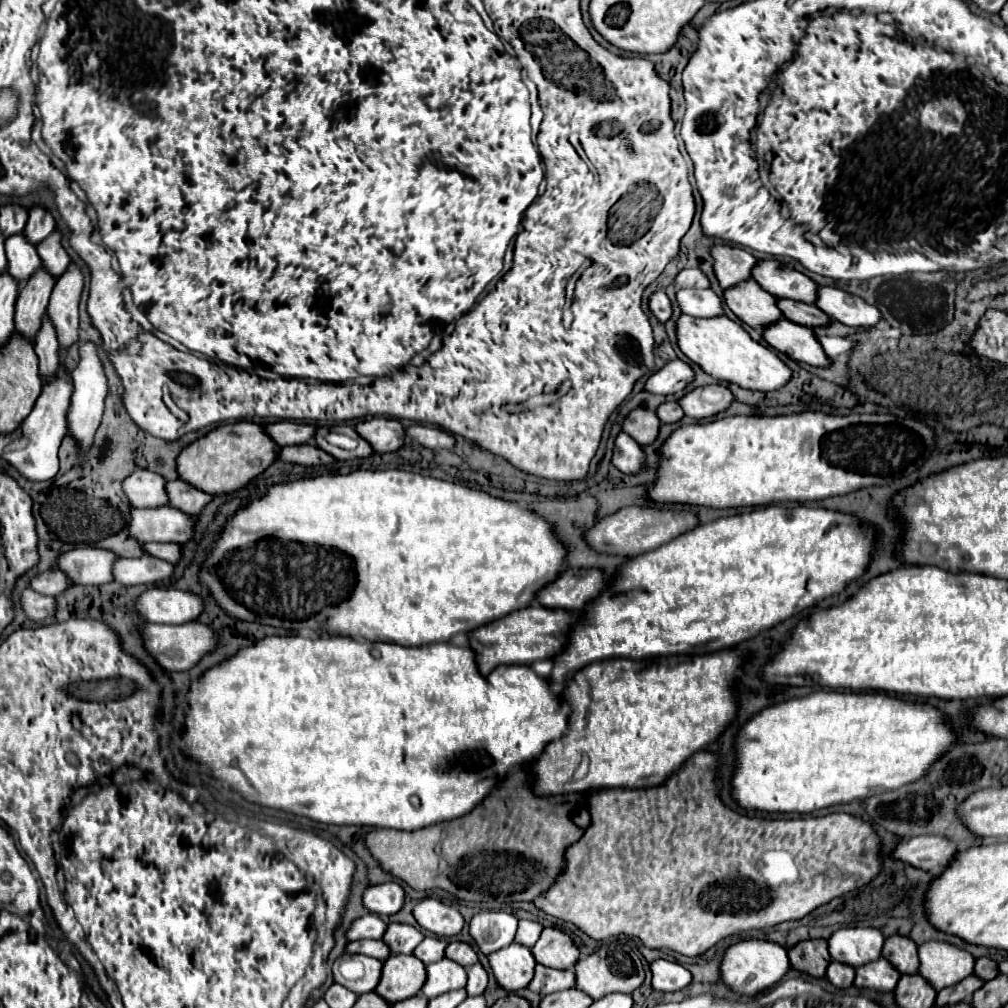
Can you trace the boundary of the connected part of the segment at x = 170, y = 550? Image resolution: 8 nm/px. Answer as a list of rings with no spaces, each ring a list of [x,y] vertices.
[[[145,543],[145,553],[165,559],[169,563],[179,563],[179,559],[183,555],[183,547],[175,545],[175,543]]]

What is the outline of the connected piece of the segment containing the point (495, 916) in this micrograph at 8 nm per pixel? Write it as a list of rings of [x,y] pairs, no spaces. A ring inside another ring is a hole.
[[[481,911],[471,919],[469,933],[479,949],[489,955],[513,943],[517,933],[517,917],[505,911]]]

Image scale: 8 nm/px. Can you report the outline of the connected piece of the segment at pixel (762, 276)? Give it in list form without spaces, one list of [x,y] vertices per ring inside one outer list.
[[[759,261],[753,279],[773,297],[813,305],[817,301],[817,283],[791,267],[775,267],[775,261]]]

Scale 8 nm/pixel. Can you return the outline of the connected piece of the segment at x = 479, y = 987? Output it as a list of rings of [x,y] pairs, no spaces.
[[[475,963],[475,965],[471,965],[469,969],[467,969],[467,973],[469,973],[469,981],[467,981],[467,995],[481,995],[483,991],[485,991],[485,987],[487,987],[487,981],[489,981],[489,975],[487,975],[487,971],[483,969],[483,965],[481,963]]]

